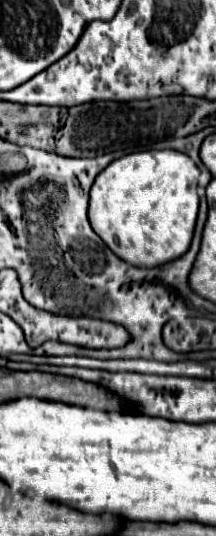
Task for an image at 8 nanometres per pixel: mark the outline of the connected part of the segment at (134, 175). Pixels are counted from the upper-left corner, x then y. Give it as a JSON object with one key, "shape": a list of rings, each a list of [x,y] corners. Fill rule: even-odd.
{"shape":[[[146,150],[114,160],[90,190],[88,220],[104,244],[124,262],[154,268],[188,252],[198,216],[200,170],[182,152]]]}

